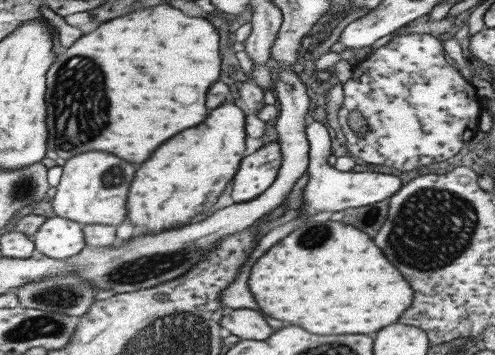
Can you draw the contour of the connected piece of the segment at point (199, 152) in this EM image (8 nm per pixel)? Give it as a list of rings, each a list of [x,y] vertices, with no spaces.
[[[231,102],[212,110],[212,118],[208,118],[204,126],[186,130],[184,134],[178,134],[176,138],[172,138],[172,142],[166,142],[164,146],[160,146],[160,150],[156,150],[156,154],[148,162],[144,162],[144,166],[140,168],[140,174],[136,172],[136,180],[128,194],[130,196],[128,219],[136,227],[136,232],[156,234],[177,229],[190,224],[190,218],[210,212],[210,208],[218,202],[218,198],[222,196],[230,180],[235,179],[235,175],[239,173],[244,150],[246,150],[246,112],[241,103],[232,104]]]

